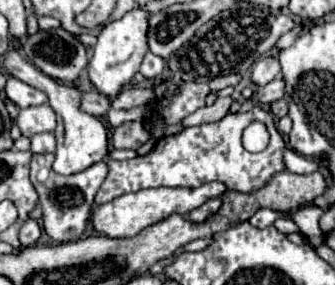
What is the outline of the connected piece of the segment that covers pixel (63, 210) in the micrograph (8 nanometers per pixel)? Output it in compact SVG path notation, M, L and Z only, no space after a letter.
M42 153L42 155L32 155L30 163L30 181L38 191L38 205L42 209L42 221L44 221L44 231L58 243L68 243L68 241L78 241L80 235L84 233L86 225L90 223L92 217L92 205L94 205L94 195L100 189L102 181L106 179L108 165L104 161L94 163L86 171L74 173L74 175L58 175L52 169L54 155L52 153Z

